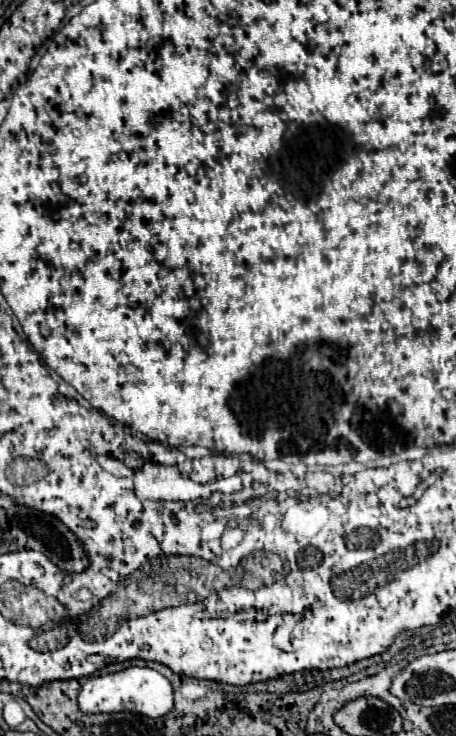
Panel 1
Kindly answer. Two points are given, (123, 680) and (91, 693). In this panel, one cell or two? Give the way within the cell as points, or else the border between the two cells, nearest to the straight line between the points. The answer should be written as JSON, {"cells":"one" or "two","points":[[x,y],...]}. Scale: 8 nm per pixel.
{"cells":"one","points":[[107,689]]}

